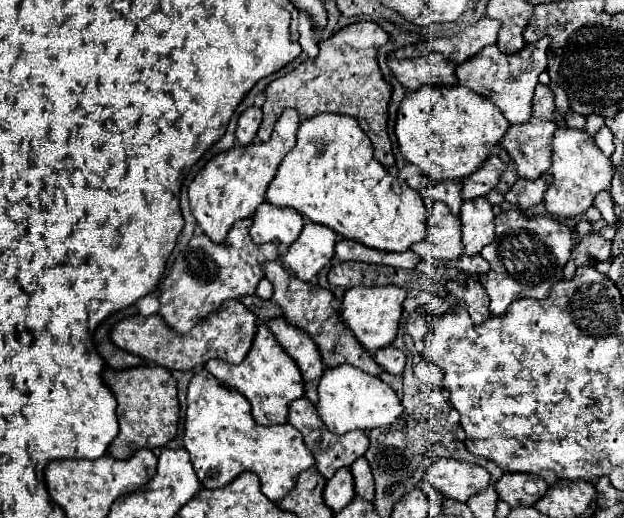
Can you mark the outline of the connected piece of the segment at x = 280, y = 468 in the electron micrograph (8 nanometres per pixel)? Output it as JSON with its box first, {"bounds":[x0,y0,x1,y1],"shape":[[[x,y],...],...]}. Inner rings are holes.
{"bounds":[184,369,314,501],"shape":[[[206,369],[198,371],[190,385],[188,385],[188,409],[186,409],[186,421],[184,421],[184,449],[190,453],[192,467],[200,479],[200,483],[206,489],[218,489],[228,485],[232,479],[236,479],[242,471],[252,471],[260,477],[260,489],[270,501],[278,501],[288,491],[294,487],[296,477],[300,471],[310,469],[314,465],[314,457],[310,449],[304,445],[302,435],[298,429],[294,429],[290,423],[284,425],[272,425],[272,427],[262,427],[258,425],[258,431],[254,431],[256,421],[252,419],[250,403],[244,395],[238,395],[232,387],[222,385],[214,375],[210,375]]]}

